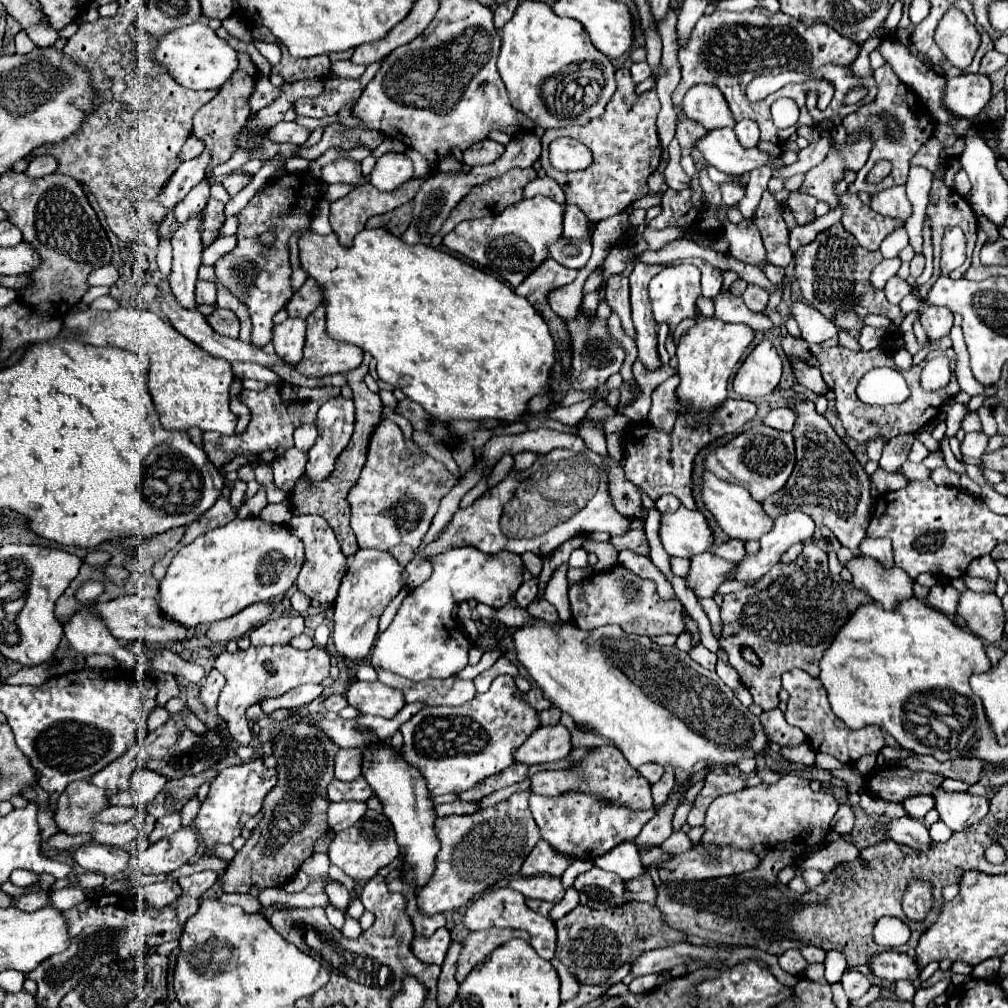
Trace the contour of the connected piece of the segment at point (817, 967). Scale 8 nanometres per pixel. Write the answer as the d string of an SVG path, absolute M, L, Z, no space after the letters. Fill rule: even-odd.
M822 963L809 964L805 975L812 981L815 981L818 983L825 982L824 965Z

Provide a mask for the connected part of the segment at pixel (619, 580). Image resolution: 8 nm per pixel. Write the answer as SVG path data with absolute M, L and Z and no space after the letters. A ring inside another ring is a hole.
M611 567L607 571L595 573L591 577L585 577L583 581L569 585L567 597L573 621L581 629L593 629L615 623L623 631L637 635L665 635L665 633L679 635L685 627L681 617L683 611L681 601L661 599L651 579L643 579L625 567Z

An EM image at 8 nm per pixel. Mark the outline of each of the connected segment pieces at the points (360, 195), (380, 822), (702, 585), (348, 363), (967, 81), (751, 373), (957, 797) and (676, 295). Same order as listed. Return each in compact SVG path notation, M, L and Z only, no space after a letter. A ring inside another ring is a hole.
M425 175L423 179L411 179L407 181L405 185L401 185L399 189L395 189L393 193L385 193L385 191L379 191L375 189L371 183L363 183L363 185L357 185L353 187L353 191L343 197L343 199L337 199L331 203L331 213L329 213L329 221L331 221L331 227L333 231L339 235L341 243L343 245L349 245L353 241L353 237L365 227L367 219L373 217L373 215L381 215L381 213L387 213L387 211L393 211L395 207L407 203L413 199L413 195L421 189L421 183L427 179L429 175Z
M371 809L353 827L339 831L329 847L331 863L335 863L349 877L359 879L359 881L371 879L379 867L385 867L395 859L395 853L397 849L395 849L395 839L393 839L393 825L389 823L389 819L385 819L383 813L377 813Z
M711 551L695 555L691 559L691 571L687 577L687 587L691 587L699 597L715 597L719 585L729 581L731 573L737 569L735 563L713 555Z
M317 307L313 315L307 317L307 341L303 351L303 361L293 365L299 373L307 377L323 377L335 373L347 373L359 367L363 361L363 351L359 347L337 343L325 333L325 307Z
M963 73L955 79L949 79L949 87L945 89L945 107L965 119L973 119L975 115L979 115L989 99L991 79L981 73Z
M763 339L743 361L735 379L733 391L743 399L755 399L771 393L783 373L781 357L769 339Z
M937 787L933 791L935 809L941 821L951 831L965 831L973 823L979 823L989 811L989 799L971 795L967 791L945 791Z
M683 261L677 265L669 265L665 267L661 273L657 273L651 283L649 283L649 297L651 297L651 305L653 305L653 317L657 321L657 325L667 323L669 325L669 333L675 335L677 325L683 319L697 319L697 305L695 301L701 297L701 287L699 287L699 275L695 265Z

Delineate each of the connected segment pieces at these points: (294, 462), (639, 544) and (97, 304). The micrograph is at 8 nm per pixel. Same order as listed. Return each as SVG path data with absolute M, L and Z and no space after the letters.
M295 447L289 449L289 455L275 459L275 485L277 485L277 489L291 493L293 485L299 481L303 471L305 471L305 453L301 453Z
M637 527L637 529L631 529L627 535L623 537L613 537L611 543L621 551L623 547L639 553L639 555L649 555L649 541L647 541L647 535L645 535L645 529L643 527Z
M103 295L91 303L91 309L97 309L97 311L109 311L109 309L113 311L115 307L119 307L119 303L115 303L109 295Z

